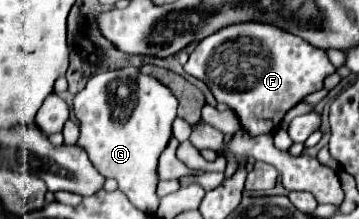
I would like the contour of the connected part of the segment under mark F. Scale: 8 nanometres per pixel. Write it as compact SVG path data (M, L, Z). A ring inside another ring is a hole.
M258 21L222 27L214 35L202 39L190 53L184 71L202 79L214 93L218 103L226 103L236 111L244 131L260 135L274 131L286 111L300 103L308 93L322 89L324 77L336 71L322 49L314 49L302 37Z

